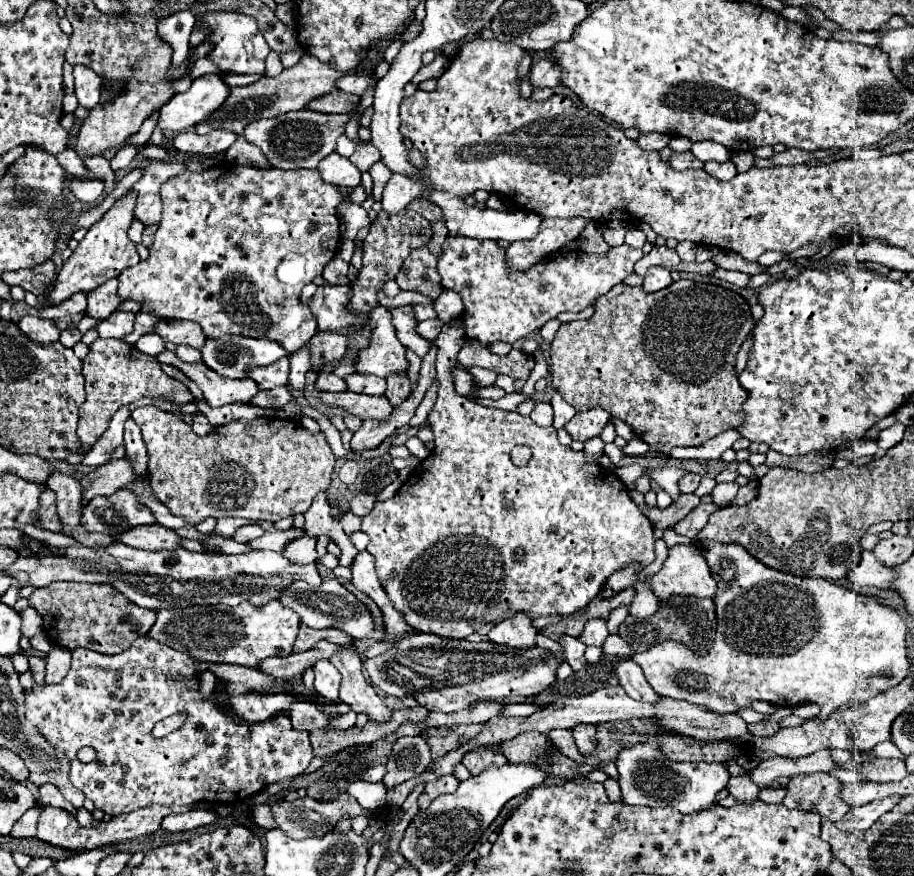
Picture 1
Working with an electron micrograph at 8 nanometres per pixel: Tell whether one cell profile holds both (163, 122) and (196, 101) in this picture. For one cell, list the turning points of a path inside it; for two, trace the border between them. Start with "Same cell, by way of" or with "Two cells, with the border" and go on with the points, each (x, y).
Same cell, by way of (180, 110)

